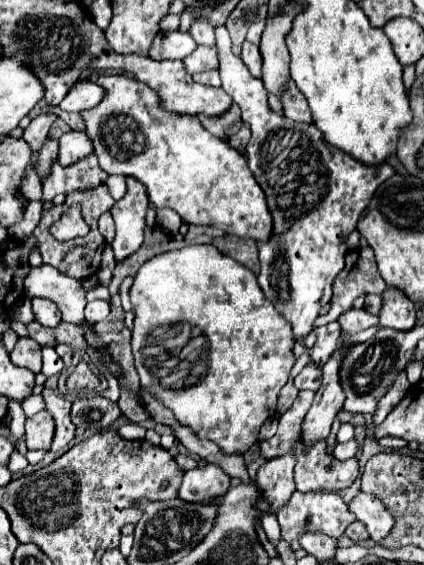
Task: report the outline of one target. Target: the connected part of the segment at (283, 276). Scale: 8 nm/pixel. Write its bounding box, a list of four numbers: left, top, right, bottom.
[215,25,395,339]

